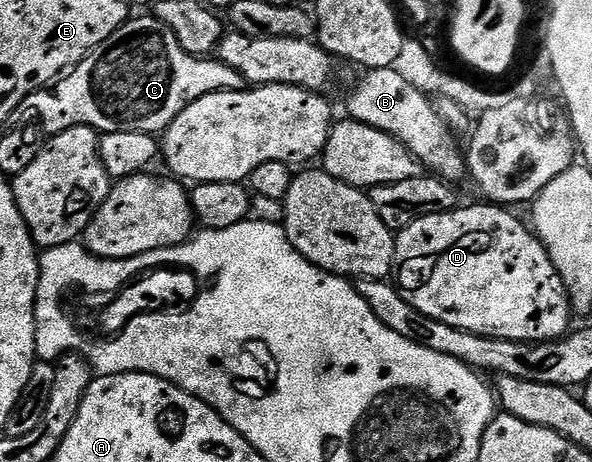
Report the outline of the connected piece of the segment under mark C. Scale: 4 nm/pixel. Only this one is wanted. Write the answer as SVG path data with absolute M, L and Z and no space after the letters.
M153 16L128 17L123 25L83 61L66 71L50 87L28 96L25 106L35 113L42 133L54 136L74 126L92 126L96 132L145 132L158 135L183 107L218 90L242 90L243 77L211 56L199 57L181 48L177 36Z

